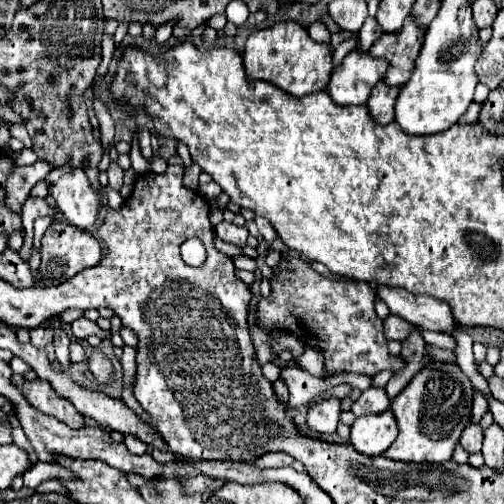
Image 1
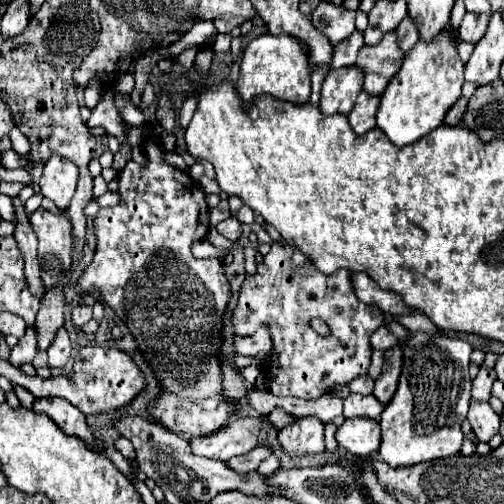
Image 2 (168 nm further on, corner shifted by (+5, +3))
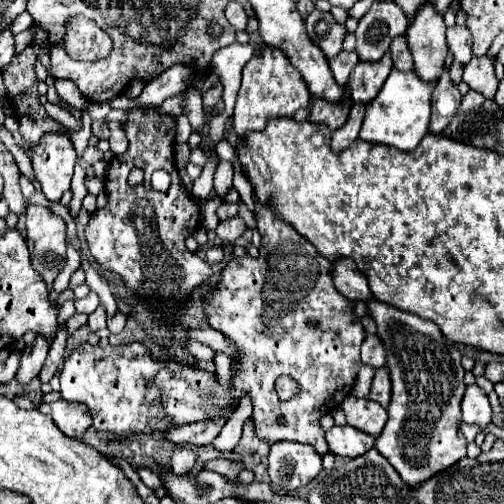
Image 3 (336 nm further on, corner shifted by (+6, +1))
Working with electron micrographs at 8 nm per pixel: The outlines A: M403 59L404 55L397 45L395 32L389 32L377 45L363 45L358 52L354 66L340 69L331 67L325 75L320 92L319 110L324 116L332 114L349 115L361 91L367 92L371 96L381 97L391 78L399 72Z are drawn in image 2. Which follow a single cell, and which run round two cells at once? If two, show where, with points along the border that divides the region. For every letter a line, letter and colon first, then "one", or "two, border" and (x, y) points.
A: two, border (354, 66), (363, 75), (363, 90)

